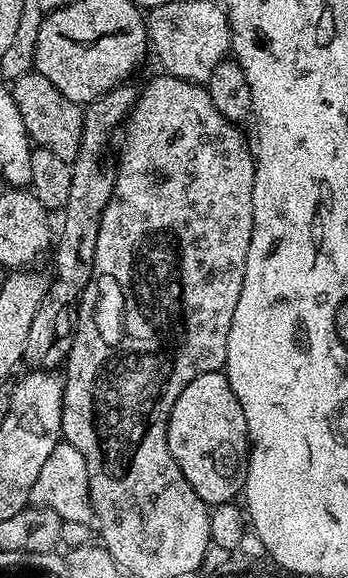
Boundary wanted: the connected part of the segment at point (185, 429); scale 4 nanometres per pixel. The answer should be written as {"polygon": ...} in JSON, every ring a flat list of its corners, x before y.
{"polygon":[[224,370,195,377,179,393,167,425,167,445,183,469,183,477,204,503,232,503,244,492,250,449,247,417,243,417,243,405,239,405]]}

